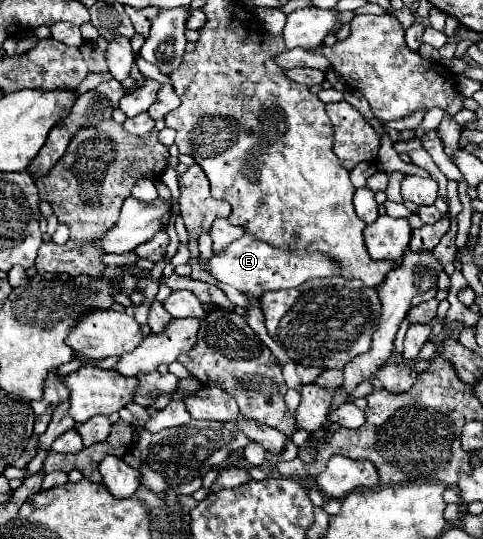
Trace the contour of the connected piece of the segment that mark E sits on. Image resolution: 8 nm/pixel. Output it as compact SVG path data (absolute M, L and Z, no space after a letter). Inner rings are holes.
M243 235L239 241L231 243L221 257L211 257L207 261L207 267L211 275L227 283L235 289L249 291L253 297L261 297L263 291L269 289L293 289L301 283L313 279L313 277L333 277L339 275L339 267L335 261L327 259L321 253L309 253L309 251L283 251L277 247L271 247L263 241L251 239L251 235Z

